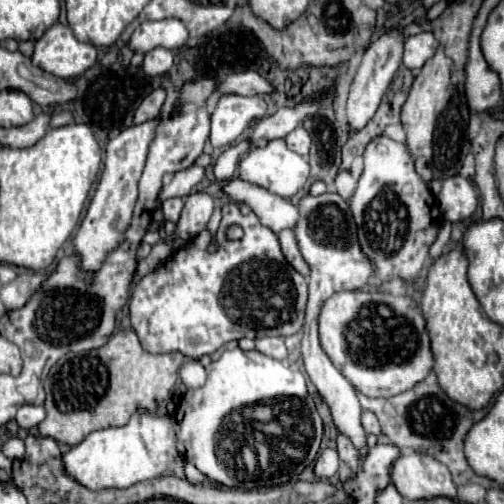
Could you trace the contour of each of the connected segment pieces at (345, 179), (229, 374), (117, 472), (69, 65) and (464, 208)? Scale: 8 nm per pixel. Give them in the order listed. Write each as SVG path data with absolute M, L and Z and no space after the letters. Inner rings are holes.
M340 171L336 177L336 189L338 195L342 195L342 199L350 199L354 189L356 189L356 181L352 179L352 175L348 171Z
M236 347L236 349L226 349L218 361L212 361L206 367L206 373L208 373L206 383L202 387L198 387L198 389L188 389L184 393L184 397L182 397L182 401L180 401L182 421L180 421L180 435L178 435L178 439L184 443L184 459L188 463L192 463L198 471L202 471L210 481L216 481L220 485L234 487L234 489L276 487L276 485L284 485L284 483L294 481L316 459L316 453L318 453L318 447L320 447L320 439L322 439L322 419L320 419L320 415L318 415L318 411L314 407L312 397L308 395L306 379L304 379L304 375L298 369L290 367L284 361L276 361L272 357L266 357L260 351L242 351L240 347ZM256 415L272 415L272 421L270 423L262 423L262 421L256 419Z
M138 409L122 427L92 431L82 443L64 453L64 463L68 475L72 475L84 487L98 491L106 487L126 489L138 481L160 477L176 457L178 449L174 421L168 415L160 417L154 411Z
M52 25L38 41L32 63L62 79L78 77L98 59L98 51L90 43L80 43L68 25Z
M460 175L446 179L442 185L442 191L436 195L436 199L444 213L444 219L448 219L450 223L470 219L478 205L472 183Z

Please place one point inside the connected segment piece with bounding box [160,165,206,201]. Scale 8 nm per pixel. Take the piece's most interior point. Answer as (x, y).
(181, 185)

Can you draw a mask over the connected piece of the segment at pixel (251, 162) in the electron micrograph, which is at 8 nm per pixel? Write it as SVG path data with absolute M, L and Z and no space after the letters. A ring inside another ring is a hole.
M276 139L276 141L270 141L266 147L252 149L240 161L238 169L240 169L240 179L244 179L248 183L254 183L258 187L266 187L266 191L282 195L282 197L294 197L306 185L308 175L310 175L308 161L302 155L290 151L286 147L284 139Z

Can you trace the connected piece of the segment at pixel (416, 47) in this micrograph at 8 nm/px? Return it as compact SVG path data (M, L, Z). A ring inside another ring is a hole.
M422 31L418 35L412 35L406 39L402 63L408 69L420 69L434 55L436 47L438 47L438 41L430 31Z

